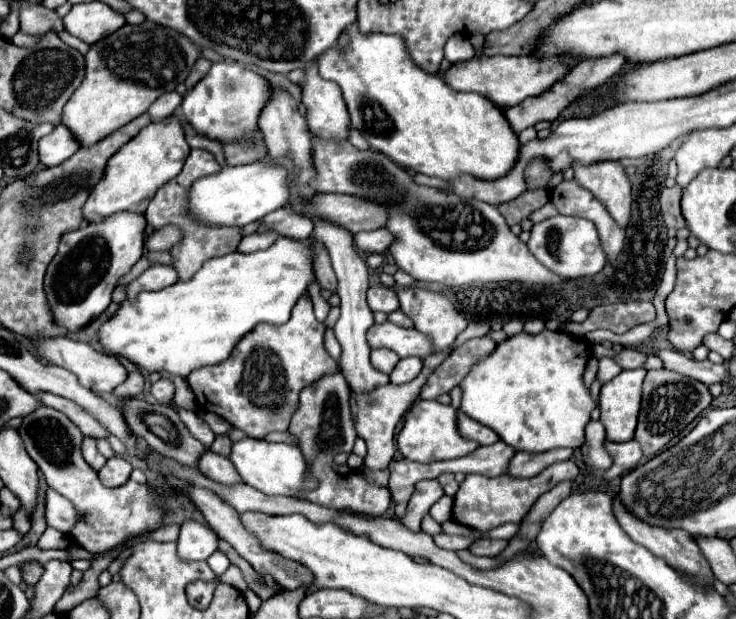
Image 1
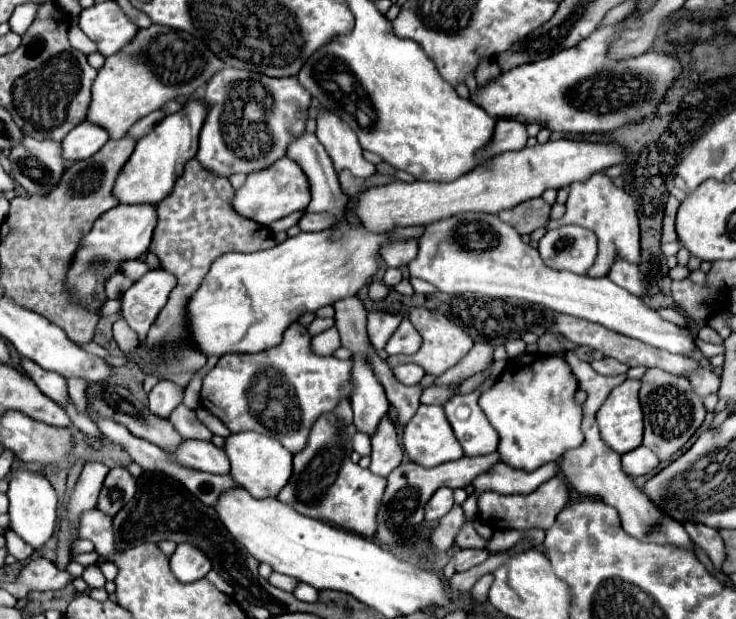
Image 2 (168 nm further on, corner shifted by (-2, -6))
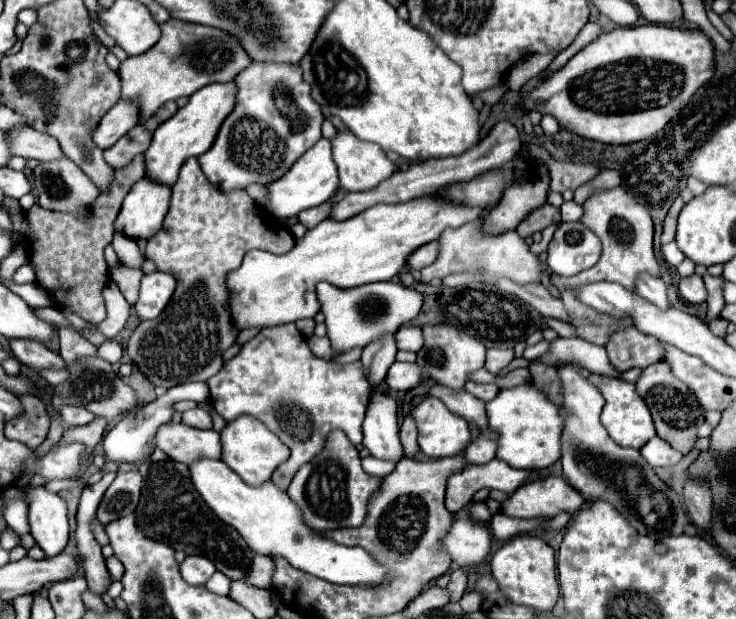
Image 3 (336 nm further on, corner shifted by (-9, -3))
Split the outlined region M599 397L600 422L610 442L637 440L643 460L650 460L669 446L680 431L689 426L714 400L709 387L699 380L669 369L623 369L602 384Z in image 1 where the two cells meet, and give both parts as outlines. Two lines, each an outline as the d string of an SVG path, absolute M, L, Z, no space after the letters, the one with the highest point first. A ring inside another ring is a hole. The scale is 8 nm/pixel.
M644 368L623 369L615 378L602 384L599 397L600 422L610 442L634 439L645 376Z
M664 368L646 371L642 385L641 409L634 433L634 440L642 448L643 460L650 460L664 451L669 446L668 443L699 417L713 400L709 387L699 380Z

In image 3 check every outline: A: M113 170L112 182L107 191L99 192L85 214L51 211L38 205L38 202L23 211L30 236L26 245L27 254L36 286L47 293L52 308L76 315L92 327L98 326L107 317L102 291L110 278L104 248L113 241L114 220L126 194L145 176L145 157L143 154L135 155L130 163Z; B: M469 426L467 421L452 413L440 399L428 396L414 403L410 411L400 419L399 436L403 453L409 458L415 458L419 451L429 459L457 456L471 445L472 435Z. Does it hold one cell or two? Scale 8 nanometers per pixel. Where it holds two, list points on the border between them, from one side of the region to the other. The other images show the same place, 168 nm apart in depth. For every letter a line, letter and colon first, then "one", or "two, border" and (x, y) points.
A: one
B: two, border (410, 411), (417, 432), (416, 441), (419, 450)

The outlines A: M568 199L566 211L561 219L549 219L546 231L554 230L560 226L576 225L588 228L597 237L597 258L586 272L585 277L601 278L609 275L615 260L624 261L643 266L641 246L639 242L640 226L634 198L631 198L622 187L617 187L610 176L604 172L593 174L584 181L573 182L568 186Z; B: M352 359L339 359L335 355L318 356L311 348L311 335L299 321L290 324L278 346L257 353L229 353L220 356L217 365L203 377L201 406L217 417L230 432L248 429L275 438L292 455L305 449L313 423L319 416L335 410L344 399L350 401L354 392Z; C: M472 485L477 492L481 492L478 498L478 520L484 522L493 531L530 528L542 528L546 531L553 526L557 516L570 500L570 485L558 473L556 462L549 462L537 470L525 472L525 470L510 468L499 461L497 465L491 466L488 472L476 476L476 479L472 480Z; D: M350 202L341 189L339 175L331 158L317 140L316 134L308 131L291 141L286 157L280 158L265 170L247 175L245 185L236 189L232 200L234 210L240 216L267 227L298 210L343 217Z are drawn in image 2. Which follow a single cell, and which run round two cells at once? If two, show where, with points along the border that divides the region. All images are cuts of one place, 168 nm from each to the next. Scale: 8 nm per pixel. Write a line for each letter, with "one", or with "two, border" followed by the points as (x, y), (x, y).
A: one
B: one
C: two, border (558, 474), (525, 494), (503, 494), (490, 490), (481, 493)
D: two, border (286, 157), (290, 157), (301, 168), (309, 184), (309, 201), (305, 206), (306, 210)

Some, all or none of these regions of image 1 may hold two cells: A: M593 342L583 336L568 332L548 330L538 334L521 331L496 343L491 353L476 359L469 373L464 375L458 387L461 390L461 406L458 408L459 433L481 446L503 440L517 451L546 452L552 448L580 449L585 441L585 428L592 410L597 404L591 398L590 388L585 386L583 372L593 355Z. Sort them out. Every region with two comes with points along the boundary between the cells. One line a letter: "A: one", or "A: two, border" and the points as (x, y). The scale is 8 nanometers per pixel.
A: two, border (458, 410), (460, 409), (476, 421), (490, 427), (500, 438)

